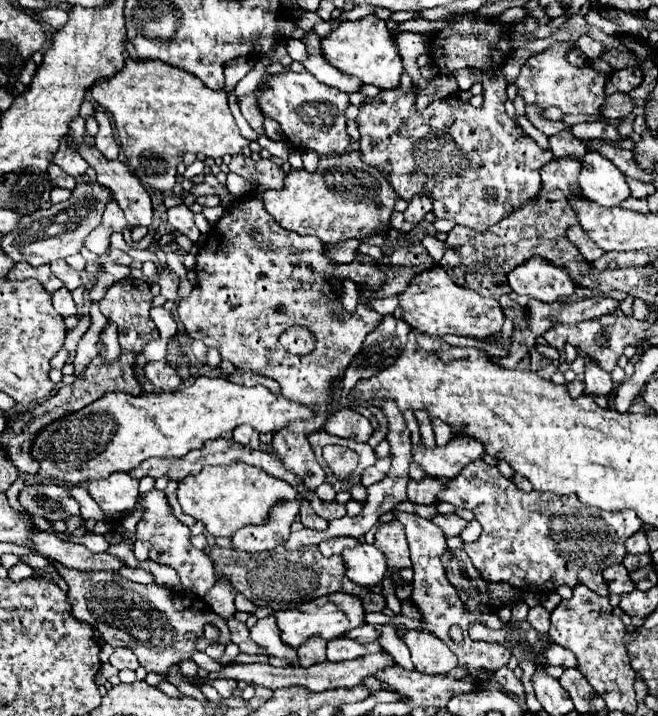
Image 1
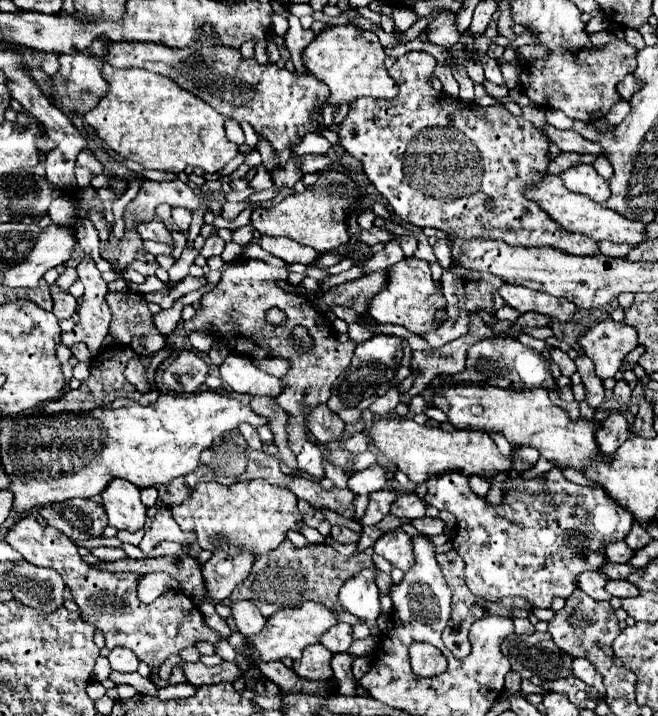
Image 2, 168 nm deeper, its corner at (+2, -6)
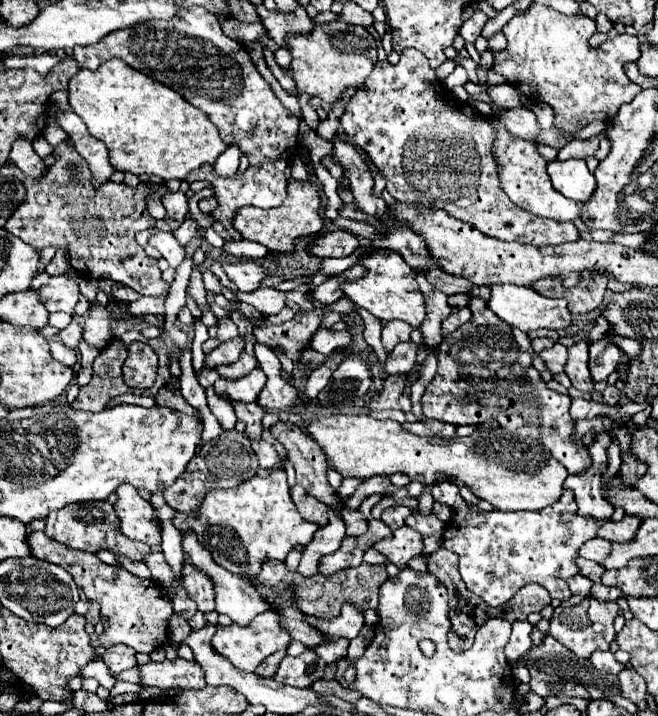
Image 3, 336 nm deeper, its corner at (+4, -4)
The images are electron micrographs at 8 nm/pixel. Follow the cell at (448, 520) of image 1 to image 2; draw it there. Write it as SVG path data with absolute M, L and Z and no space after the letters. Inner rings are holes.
M429 516L413 520L411 524L425 536L439 536L439 534L443 534L443 528L445 528L441 518L429 518Z

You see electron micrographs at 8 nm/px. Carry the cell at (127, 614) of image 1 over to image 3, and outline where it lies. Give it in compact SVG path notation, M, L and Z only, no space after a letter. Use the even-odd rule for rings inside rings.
M31 532L29 542L35 558L63 566L75 578L75 584L85 592L87 600L95 600L101 604L101 622L105 630L99 636L99 644L103 648L109 648L113 644L125 644L135 648L137 652L149 654L167 640L167 624L173 610L171 600L163 596L163 586L159 586L153 580L137 578L129 574L125 568L109 566L101 562L95 554L71 550L47 538L43 532Z

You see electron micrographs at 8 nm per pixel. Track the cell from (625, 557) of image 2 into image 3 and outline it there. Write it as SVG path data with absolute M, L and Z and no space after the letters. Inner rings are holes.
M591 538L579 548L579 556L593 562L603 562L603 558L607 558L607 550L611 550L611 542L603 538Z

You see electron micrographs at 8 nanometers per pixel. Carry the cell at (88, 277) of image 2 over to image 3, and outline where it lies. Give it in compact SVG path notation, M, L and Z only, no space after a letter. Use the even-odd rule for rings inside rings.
M95 302L95 308L91 310L89 318L85 320L83 338L85 338L89 344L93 344L93 346L105 344L105 342L111 338L111 326L109 326L107 308L99 306L97 302Z

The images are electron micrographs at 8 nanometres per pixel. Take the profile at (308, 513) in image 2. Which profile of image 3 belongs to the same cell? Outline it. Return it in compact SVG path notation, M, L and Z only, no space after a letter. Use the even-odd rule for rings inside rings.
M295 484L291 488L291 496L293 496L293 502L299 510L299 514L303 514L305 520L309 522L315 522L319 526L325 526L329 520L327 520L327 506L323 502L319 502L317 498L309 496L305 492L305 488L301 488L299 484Z

